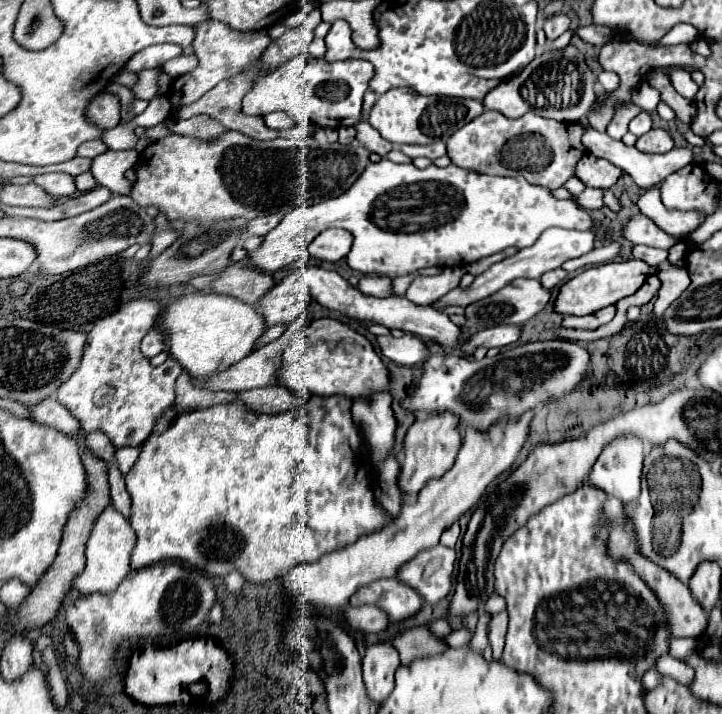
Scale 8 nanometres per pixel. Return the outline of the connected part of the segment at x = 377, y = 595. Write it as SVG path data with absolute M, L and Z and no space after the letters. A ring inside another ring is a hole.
M398 578L390 580L376 580L368 586L362 586L350 598L352 606L374 604L388 612L392 622L402 622L410 616L416 616L422 610L422 598Z

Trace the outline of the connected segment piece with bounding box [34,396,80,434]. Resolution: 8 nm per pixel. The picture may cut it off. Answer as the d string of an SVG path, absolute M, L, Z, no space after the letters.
M50 396L44 402L38 402L34 406L34 420L48 424L64 434L74 434L80 430L78 420L54 396Z

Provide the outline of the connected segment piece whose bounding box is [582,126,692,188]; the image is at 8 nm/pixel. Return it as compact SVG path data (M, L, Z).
M588 126L584 138L582 138L584 146L588 148L590 154L598 156L598 158L604 158L604 160L610 160L614 166L622 168L626 174L632 176L632 180L640 186L640 188L652 188L652 186L660 186L662 180L668 176L668 174L674 174L676 170L680 170L682 166L688 166L692 162L692 150L690 148L672 148L670 152L666 154L644 154L644 152L638 152L634 146L626 146L622 140L612 140L608 134L600 134L596 130L592 130Z

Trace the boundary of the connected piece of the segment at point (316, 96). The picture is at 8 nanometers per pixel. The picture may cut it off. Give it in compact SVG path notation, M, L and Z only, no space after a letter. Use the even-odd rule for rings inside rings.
M296 56L274 72L262 76L242 100L242 112L248 116L264 116L276 110L286 112L294 124L310 120L322 128L356 126L362 110L362 96L374 76L374 66L362 60L328 62L328 74L324 72L324 60L312 56Z

